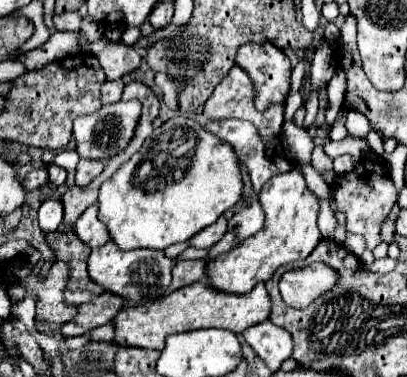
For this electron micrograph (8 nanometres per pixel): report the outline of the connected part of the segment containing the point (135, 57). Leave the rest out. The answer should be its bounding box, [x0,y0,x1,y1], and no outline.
[96,43,142,79]

